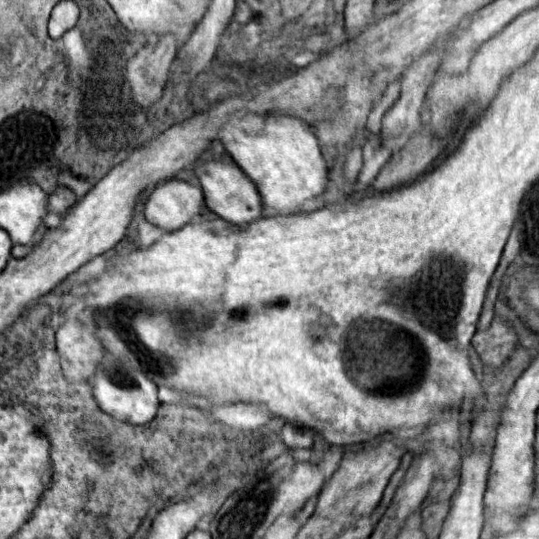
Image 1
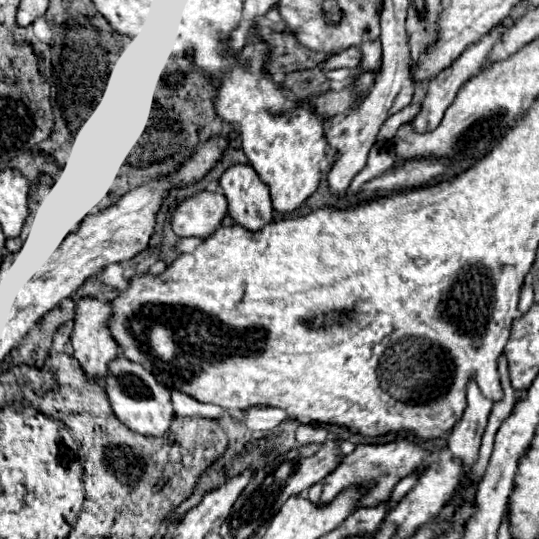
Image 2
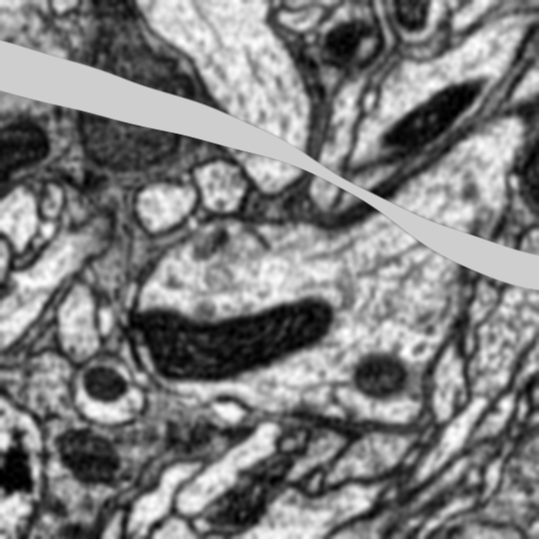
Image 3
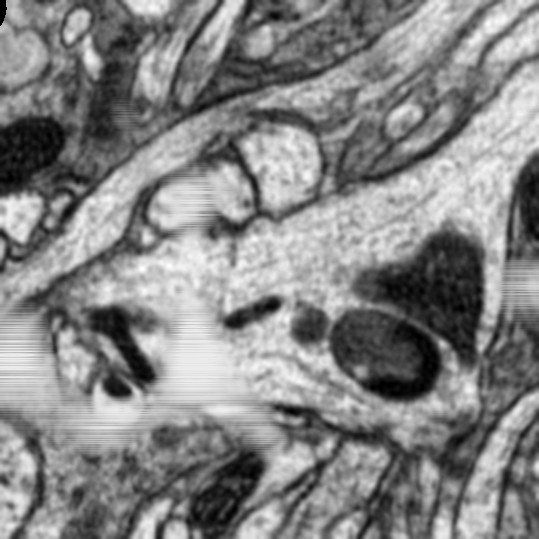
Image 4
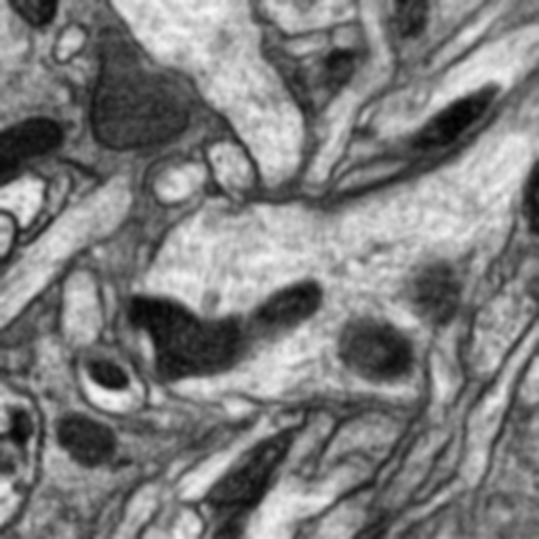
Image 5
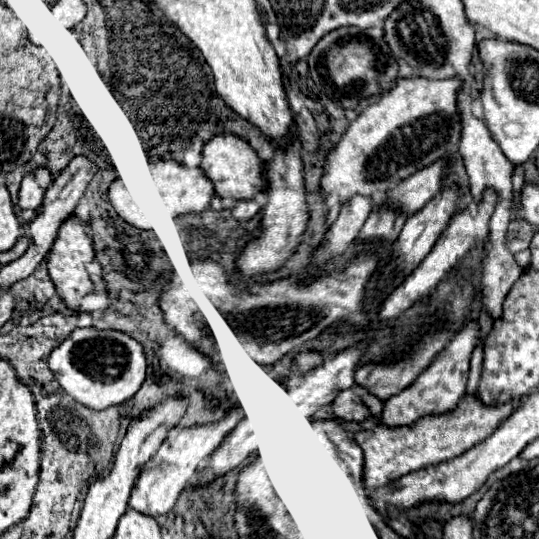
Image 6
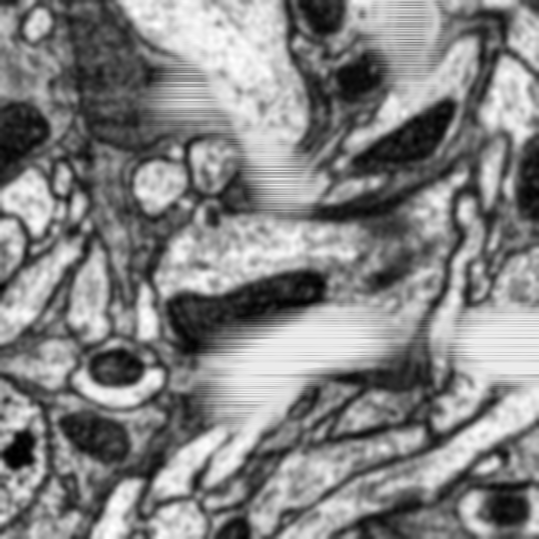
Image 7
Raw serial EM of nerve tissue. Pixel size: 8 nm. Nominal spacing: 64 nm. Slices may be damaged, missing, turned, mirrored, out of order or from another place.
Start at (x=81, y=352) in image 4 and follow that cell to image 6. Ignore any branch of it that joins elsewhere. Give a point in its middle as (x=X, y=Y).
(x=73, y=249)

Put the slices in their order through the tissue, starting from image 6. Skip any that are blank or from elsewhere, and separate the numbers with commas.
6, 7, 3, 5, 2, 1, 4

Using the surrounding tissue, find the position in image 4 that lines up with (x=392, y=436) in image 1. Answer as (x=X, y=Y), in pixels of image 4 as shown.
(x=388, y=431)

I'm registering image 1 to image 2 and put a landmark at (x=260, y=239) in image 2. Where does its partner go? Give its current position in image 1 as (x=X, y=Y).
(x=246, y=229)

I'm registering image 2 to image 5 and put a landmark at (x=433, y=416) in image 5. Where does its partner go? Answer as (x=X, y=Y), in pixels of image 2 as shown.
(x=463, y=434)

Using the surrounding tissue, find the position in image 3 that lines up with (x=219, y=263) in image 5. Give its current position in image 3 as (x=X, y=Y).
(x=214, y=281)

